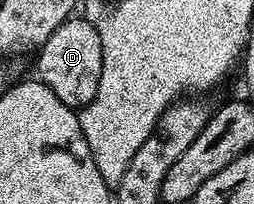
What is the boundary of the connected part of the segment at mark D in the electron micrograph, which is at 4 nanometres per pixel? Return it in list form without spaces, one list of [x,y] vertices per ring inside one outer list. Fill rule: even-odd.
[[[72,16],[62,22],[49,40],[43,42],[38,51],[38,79],[67,107],[80,110],[96,98],[97,85],[101,78],[101,36],[98,25],[91,19]]]

